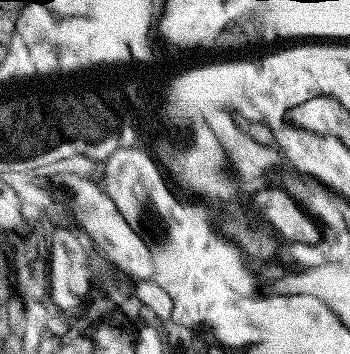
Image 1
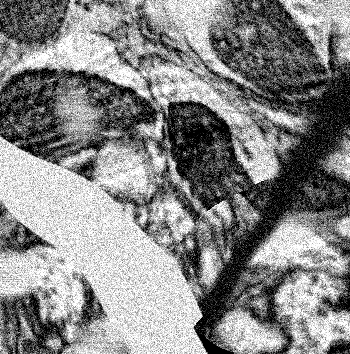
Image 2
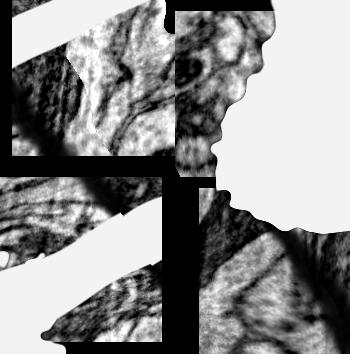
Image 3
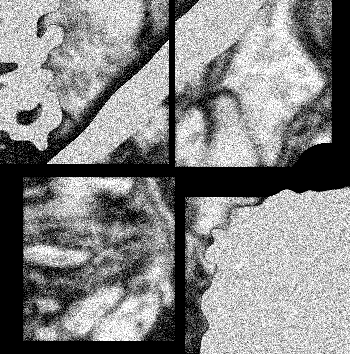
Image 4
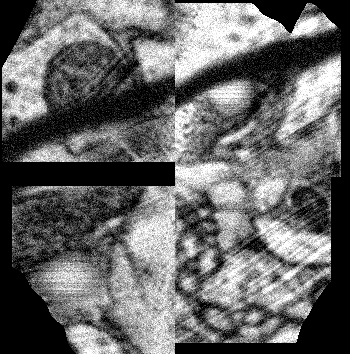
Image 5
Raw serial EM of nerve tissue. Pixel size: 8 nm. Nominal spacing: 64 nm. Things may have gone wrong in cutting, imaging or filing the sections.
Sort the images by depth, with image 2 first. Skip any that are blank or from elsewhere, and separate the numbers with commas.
2, 5, 3, 4, 1

